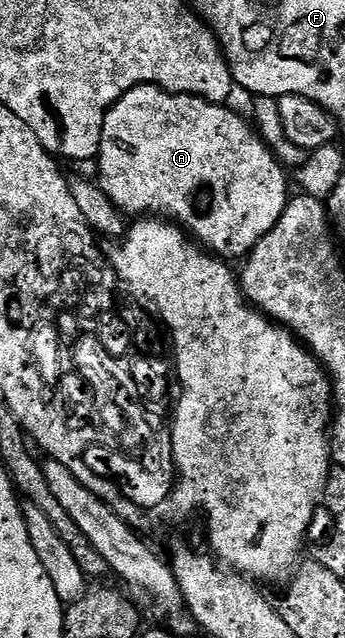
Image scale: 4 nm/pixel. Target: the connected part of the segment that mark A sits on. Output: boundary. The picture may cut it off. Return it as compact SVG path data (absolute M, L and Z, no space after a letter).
M134 86L129 92L125 92L112 104L107 115L103 118L103 131L99 141L99 173L97 181L99 187L113 200L113 204L124 215L139 214L135 216L158 216L163 220L170 220L178 224L188 235L193 236L198 245L206 248L210 253L224 259L246 259L251 249L267 235L281 220L281 212L287 207L289 193L287 194L287 178L280 159L276 158L274 150L259 137L258 133L243 118L238 118L231 110L226 110L226 105L217 102L206 102L204 98L194 98L188 94L170 94L167 90L161 90L157 86Z

